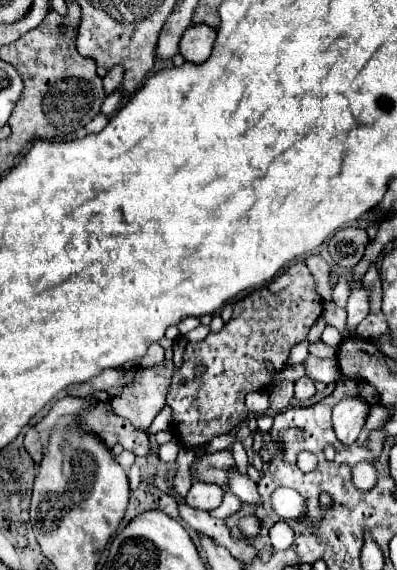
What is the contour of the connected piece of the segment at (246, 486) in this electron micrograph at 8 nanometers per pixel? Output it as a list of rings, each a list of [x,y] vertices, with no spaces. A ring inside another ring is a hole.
[[[231,468],[231,474],[229,474],[229,492],[233,492],[237,498],[241,498],[243,502],[249,502],[249,504],[257,504],[259,496],[257,496],[257,486],[255,482],[239,472],[239,468]]]

